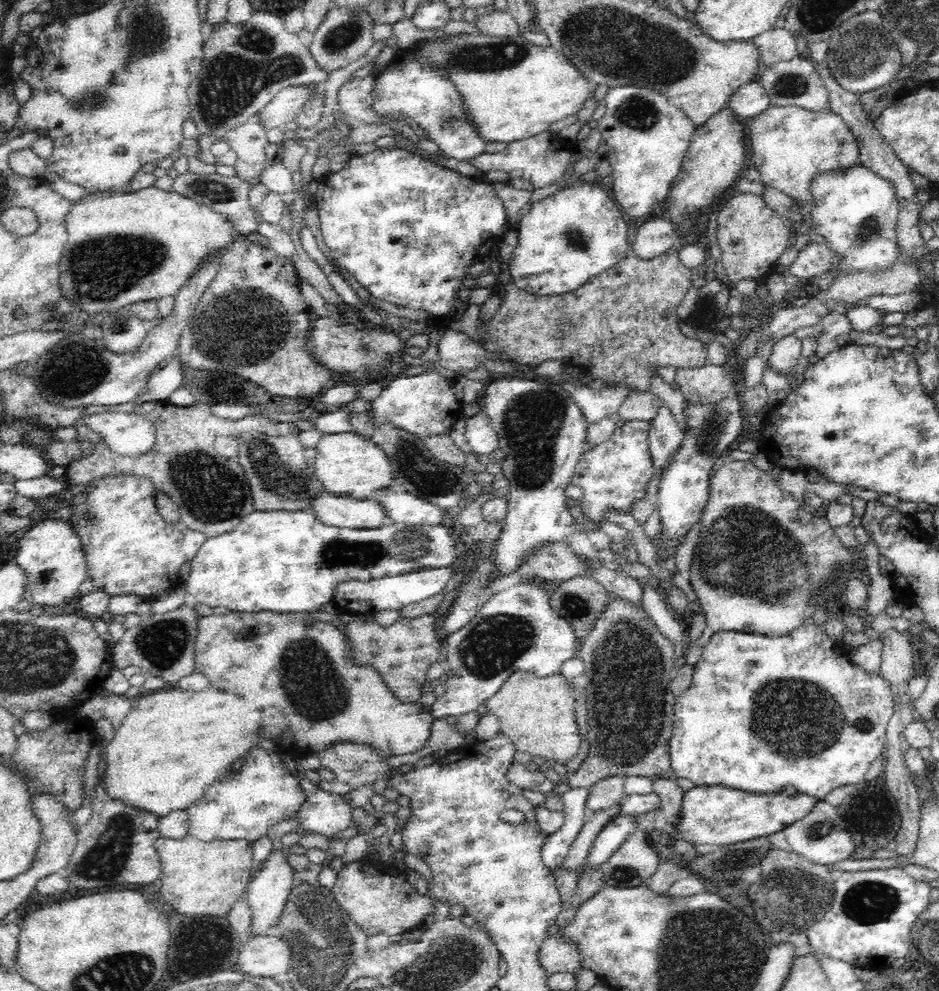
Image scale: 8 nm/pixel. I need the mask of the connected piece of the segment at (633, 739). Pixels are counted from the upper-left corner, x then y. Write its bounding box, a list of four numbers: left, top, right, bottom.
[564,597,677,788]

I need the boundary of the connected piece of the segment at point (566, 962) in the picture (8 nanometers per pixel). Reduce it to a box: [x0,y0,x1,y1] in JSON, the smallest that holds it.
[539,932,581,974]

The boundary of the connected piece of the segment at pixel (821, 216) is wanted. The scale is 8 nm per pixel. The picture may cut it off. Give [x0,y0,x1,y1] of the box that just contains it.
[810,164,899,278]

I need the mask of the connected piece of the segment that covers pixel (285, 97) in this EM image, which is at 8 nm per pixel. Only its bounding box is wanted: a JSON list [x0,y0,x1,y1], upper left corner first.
[257,86,308,131]

